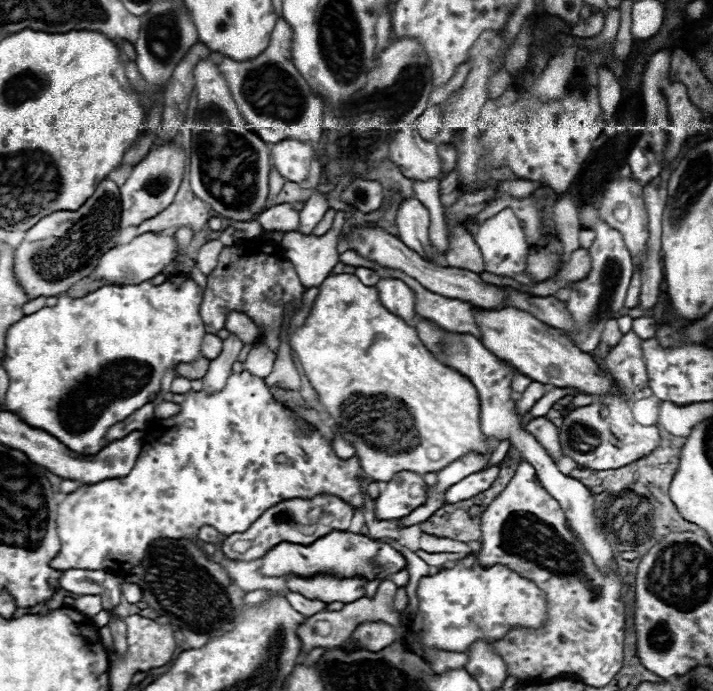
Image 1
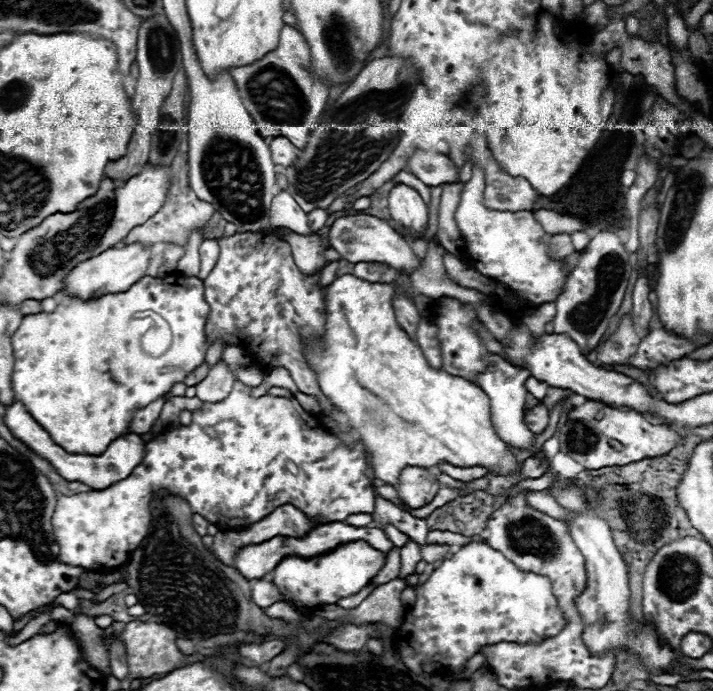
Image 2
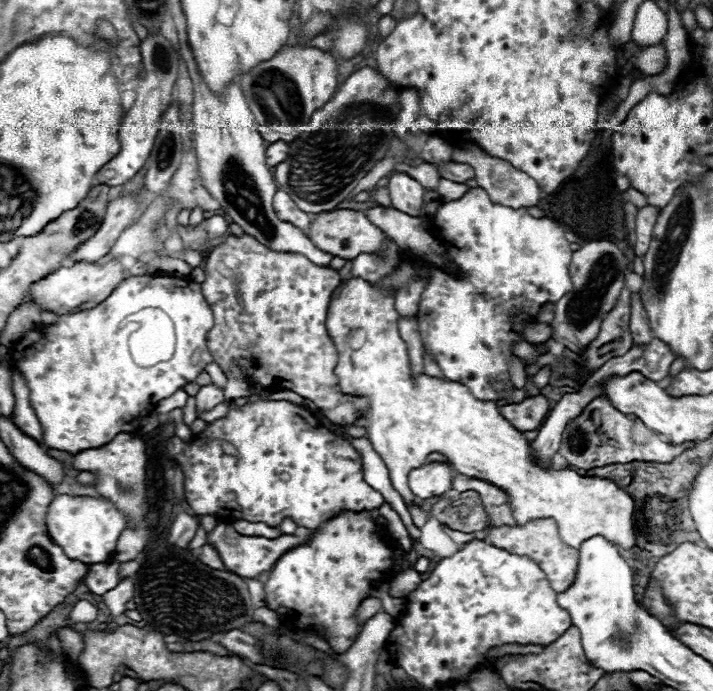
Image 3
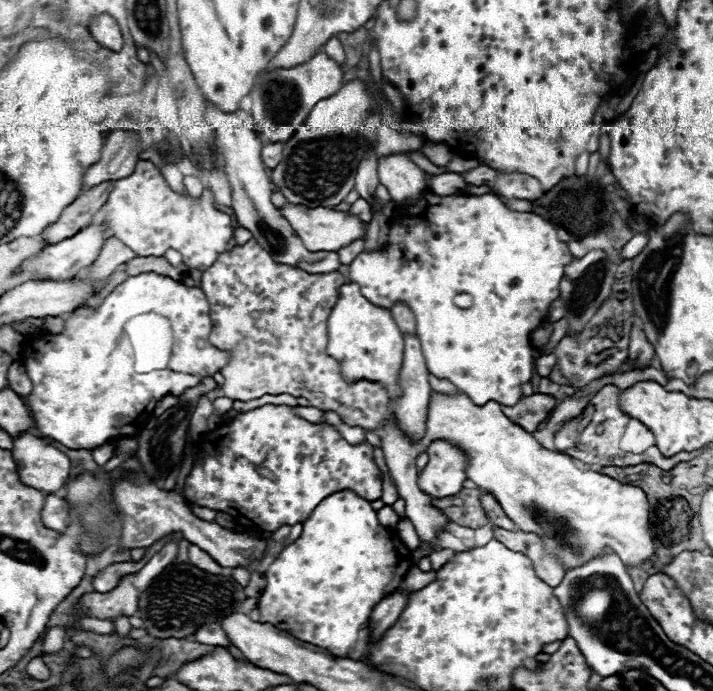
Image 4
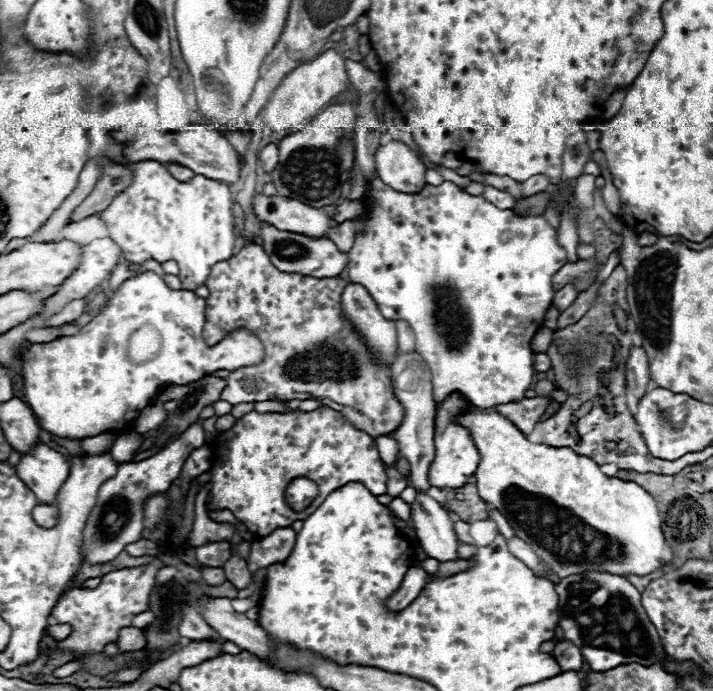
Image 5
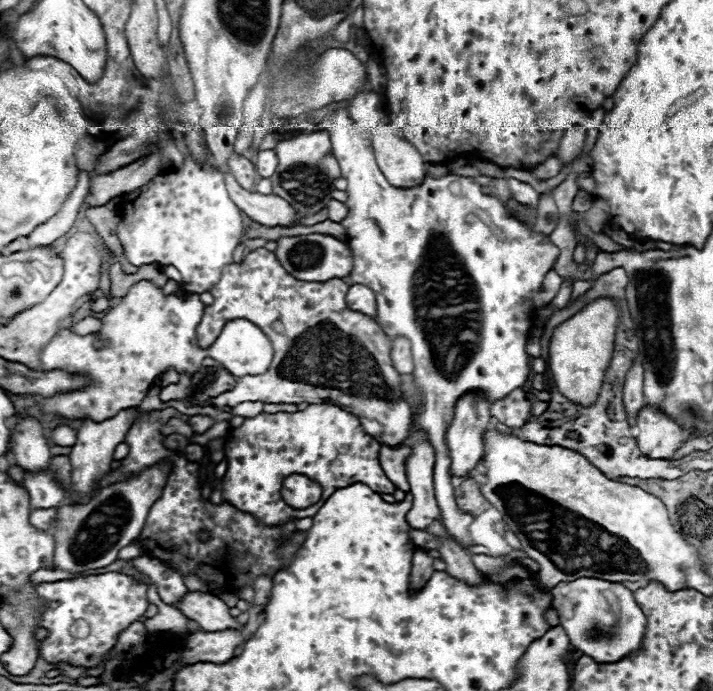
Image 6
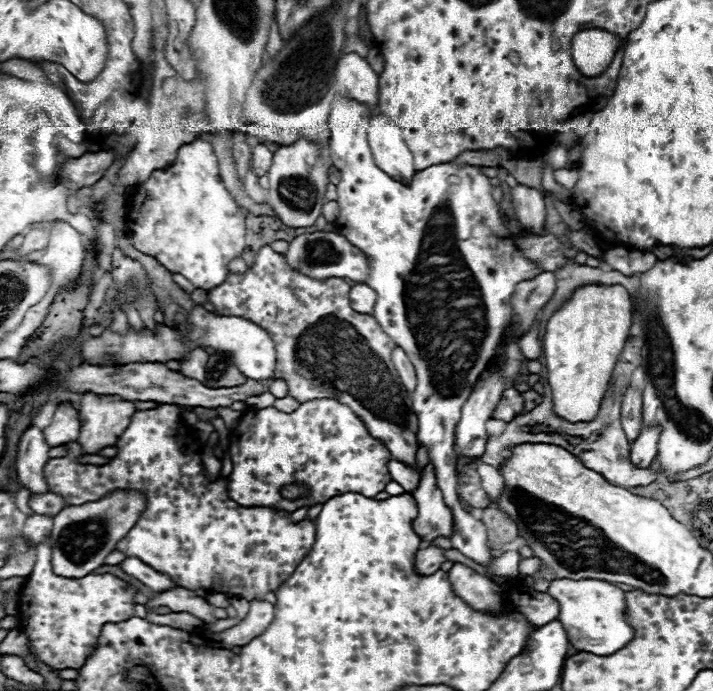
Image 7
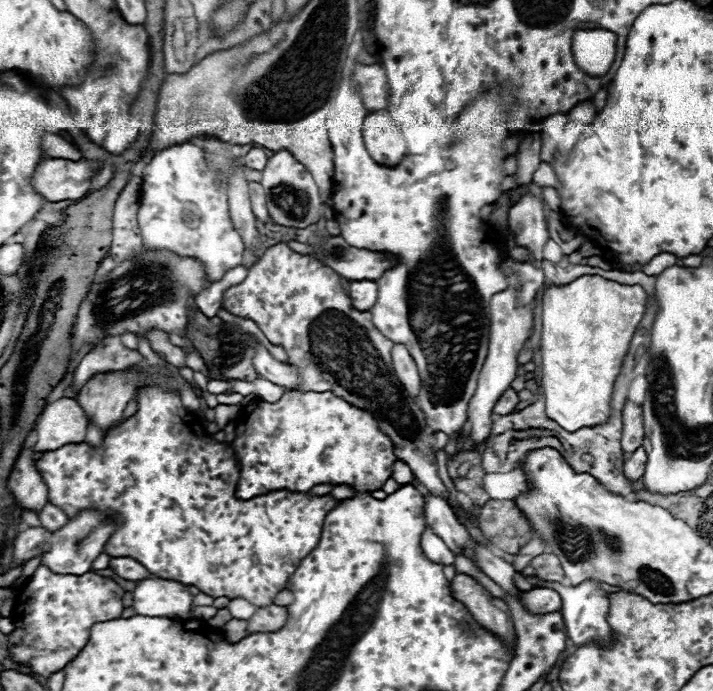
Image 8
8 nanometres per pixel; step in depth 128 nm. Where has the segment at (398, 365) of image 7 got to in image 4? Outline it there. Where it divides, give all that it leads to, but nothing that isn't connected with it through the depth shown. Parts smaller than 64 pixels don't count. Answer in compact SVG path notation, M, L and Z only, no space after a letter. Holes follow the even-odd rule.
M396 304L396 308L392 308L392 318L396 320L400 332L404 334L412 334L414 332L414 316L412 316L412 310L406 306L406 304Z

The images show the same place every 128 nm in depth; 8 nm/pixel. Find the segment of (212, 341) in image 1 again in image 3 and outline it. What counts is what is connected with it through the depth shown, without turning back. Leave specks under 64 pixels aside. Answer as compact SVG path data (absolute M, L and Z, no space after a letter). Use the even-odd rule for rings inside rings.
M216 362L208 364L208 368L204 368L204 370L210 374L210 378L212 378L212 382L214 382L214 384L218 384L218 386L222 386L222 388L224 388L224 384L226 384L226 376L224 376L222 368L220 368Z

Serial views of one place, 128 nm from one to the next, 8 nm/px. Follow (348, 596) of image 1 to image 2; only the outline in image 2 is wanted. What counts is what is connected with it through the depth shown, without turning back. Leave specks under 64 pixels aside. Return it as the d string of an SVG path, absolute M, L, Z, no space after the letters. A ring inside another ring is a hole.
M350 542L344 546L338 546L336 550L302 560L296 556L284 558L276 568L274 568L274 584L280 588L284 594L286 602L292 602L298 608L316 608L324 604L336 604L340 598L358 594L364 586L370 584L370 580L378 574L378 570L384 566L386 556L378 550L374 550L366 542Z

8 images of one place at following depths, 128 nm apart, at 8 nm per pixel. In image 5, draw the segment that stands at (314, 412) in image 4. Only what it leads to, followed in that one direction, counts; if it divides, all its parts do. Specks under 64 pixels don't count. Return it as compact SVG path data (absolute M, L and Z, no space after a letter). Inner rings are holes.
M266 400L266 402L258 402L254 406L256 412L296 412L296 410L290 410L286 402L276 402L276 400Z

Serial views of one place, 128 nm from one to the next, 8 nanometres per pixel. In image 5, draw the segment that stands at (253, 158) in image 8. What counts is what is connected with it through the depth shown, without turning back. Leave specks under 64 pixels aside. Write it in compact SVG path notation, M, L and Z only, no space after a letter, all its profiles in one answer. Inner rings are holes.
M268 144L260 150L258 154L258 160L260 160L260 166L266 170L266 172L272 172L278 164L278 146L276 144Z

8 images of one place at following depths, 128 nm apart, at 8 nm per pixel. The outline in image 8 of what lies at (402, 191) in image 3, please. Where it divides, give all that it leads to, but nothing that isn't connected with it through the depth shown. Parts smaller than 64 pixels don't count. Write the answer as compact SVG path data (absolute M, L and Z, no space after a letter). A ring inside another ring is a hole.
M374 112L366 116L362 136L372 160L382 166L396 166L408 154L400 128L396 128L386 112Z

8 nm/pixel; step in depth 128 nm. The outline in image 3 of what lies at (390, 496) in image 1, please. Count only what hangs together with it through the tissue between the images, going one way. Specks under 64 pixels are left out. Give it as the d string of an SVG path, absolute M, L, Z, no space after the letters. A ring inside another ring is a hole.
M424 464L420 468L414 468L408 474L408 486L416 498L432 498L442 496L452 488L452 478L456 476L456 470L450 464Z

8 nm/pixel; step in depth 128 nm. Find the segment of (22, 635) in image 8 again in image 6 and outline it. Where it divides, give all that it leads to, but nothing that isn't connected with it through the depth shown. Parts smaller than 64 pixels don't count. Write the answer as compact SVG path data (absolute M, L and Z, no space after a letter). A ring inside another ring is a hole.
M120 572L38 584L38 596L48 602L48 608L40 618L40 626L50 630L50 636L40 644L40 656L56 664L68 662L84 668L98 666L104 654L116 644L118 634L136 622L150 606L146 590L148 584Z

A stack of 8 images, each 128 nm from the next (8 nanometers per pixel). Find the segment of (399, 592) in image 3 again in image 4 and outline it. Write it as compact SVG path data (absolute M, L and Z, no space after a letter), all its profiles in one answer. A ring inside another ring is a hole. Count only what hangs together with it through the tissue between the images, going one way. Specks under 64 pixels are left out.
M412 566L412 568L408 570L408 574L404 576L404 580L400 582L398 590L416 592L416 590L424 588L426 584L430 584L434 578L436 578L436 572L434 572L434 570L432 570L432 572L422 572L422 570L418 570L416 566Z

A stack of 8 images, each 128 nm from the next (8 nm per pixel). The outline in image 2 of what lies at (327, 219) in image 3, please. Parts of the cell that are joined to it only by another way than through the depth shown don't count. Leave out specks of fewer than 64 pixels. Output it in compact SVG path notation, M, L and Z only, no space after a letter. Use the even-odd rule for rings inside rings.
M356 214L356 216L342 216L332 224L328 244L348 262L356 264L360 260L372 260L380 264L388 264L396 270L406 270L408 274L416 272L422 266L422 260L414 254L408 240L398 234L386 220L380 220L376 216L368 214Z

